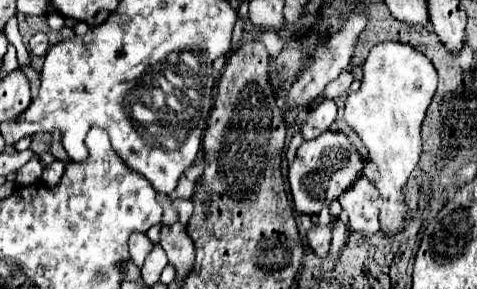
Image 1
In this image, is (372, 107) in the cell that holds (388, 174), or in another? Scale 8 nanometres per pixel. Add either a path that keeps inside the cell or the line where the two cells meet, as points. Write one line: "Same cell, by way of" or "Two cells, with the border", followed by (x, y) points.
Same cell, by way of (375, 141)

